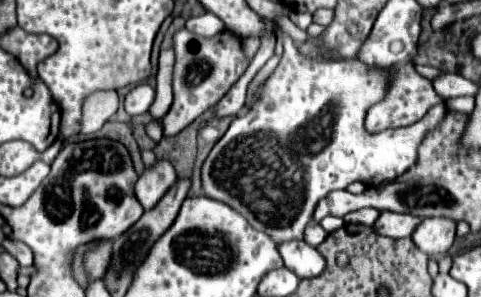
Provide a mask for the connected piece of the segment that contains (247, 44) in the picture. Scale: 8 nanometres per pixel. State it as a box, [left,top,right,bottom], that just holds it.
[242,36,260,60]

